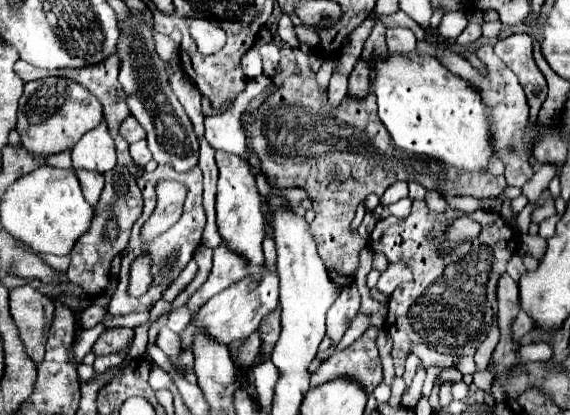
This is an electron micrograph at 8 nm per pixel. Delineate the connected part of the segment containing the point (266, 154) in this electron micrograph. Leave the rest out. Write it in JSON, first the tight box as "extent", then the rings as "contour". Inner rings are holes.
{"extent":[243,59,477,286],"contour":[[[368,59],[370,68],[369,93],[367,100],[349,100],[343,98],[337,108],[333,108],[327,100],[327,90],[321,88],[313,78],[305,78],[301,74],[293,74],[283,80],[277,92],[267,96],[267,100],[251,110],[253,120],[249,124],[243,124],[245,138],[251,142],[253,152],[257,154],[261,168],[269,180],[271,186],[285,188],[285,182],[303,182],[303,190],[313,198],[313,208],[315,208],[315,220],[311,222],[311,234],[317,244],[317,252],[321,260],[325,262],[329,276],[339,284],[345,286],[355,278],[357,270],[357,260],[359,260],[359,250],[365,246],[365,240],[357,234],[351,232],[351,220],[355,218],[357,206],[369,196],[377,194],[383,196],[383,192],[395,184],[395,180],[405,180],[405,182],[419,182],[427,190],[439,190],[445,196],[477,196],[477,174],[459,170],[451,164],[433,160],[429,156],[417,156],[409,154],[405,150],[399,150],[393,142],[391,136],[387,134],[387,128],[383,122],[379,122],[377,116],[377,104],[375,95],[371,92],[371,86],[375,79],[373,61]]]}

